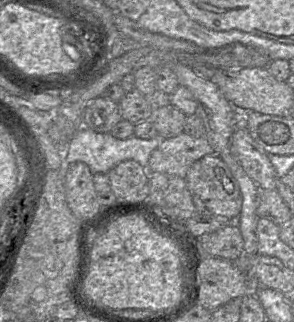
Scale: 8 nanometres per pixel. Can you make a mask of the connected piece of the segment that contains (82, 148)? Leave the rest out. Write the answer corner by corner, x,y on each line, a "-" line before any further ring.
85,126
80,127
68,140
64,148
64,161
70,164
76,161
82,161
89,167
93,174
108,173
114,166
124,160
135,160
143,167
148,166
148,161
152,151
164,140
162,136
150,139
143,139
132,135
126,139
119,139
111,133
96,132

